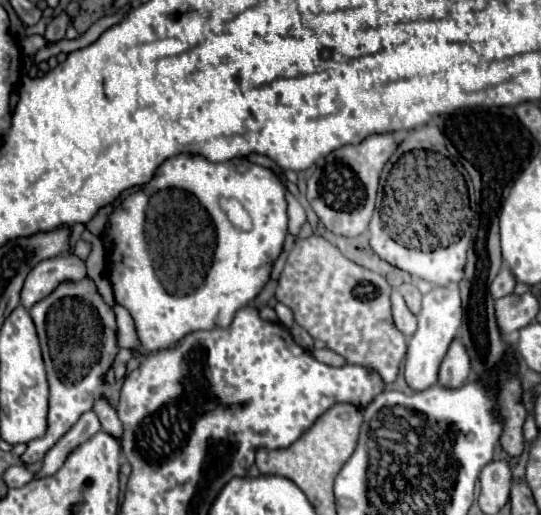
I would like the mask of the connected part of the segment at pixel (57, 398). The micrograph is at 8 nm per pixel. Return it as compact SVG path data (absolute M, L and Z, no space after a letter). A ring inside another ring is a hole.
M90 277L82 281L60 283L48 297L38 301L30 309L30 317L36 325L42 355L48 373L50 385L50 411L48 411L48 431L42 439L28 443L26 453L22 455L24 463L42 461L48 449L78 421L84 411L90 411L96 397L100 397L108 381L106 373L110 371L120 347L116 341L116 315L108 307L102 295L96 289L96 283ZM70 301L72 301L72 335L70 335Z

